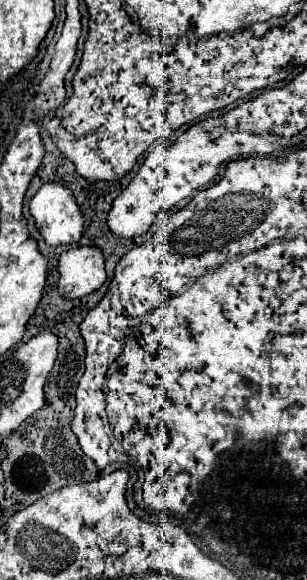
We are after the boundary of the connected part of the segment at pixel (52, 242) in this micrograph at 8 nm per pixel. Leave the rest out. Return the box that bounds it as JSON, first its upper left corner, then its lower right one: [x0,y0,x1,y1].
[29,182,83,246]

